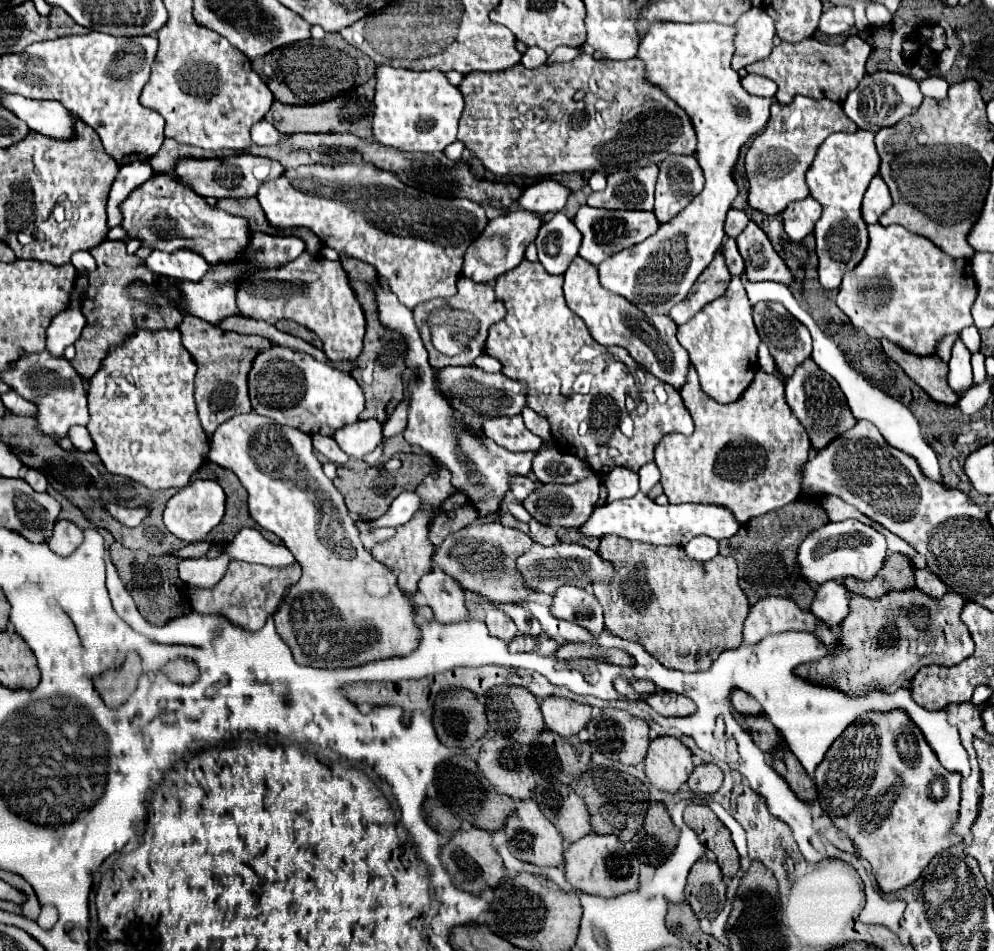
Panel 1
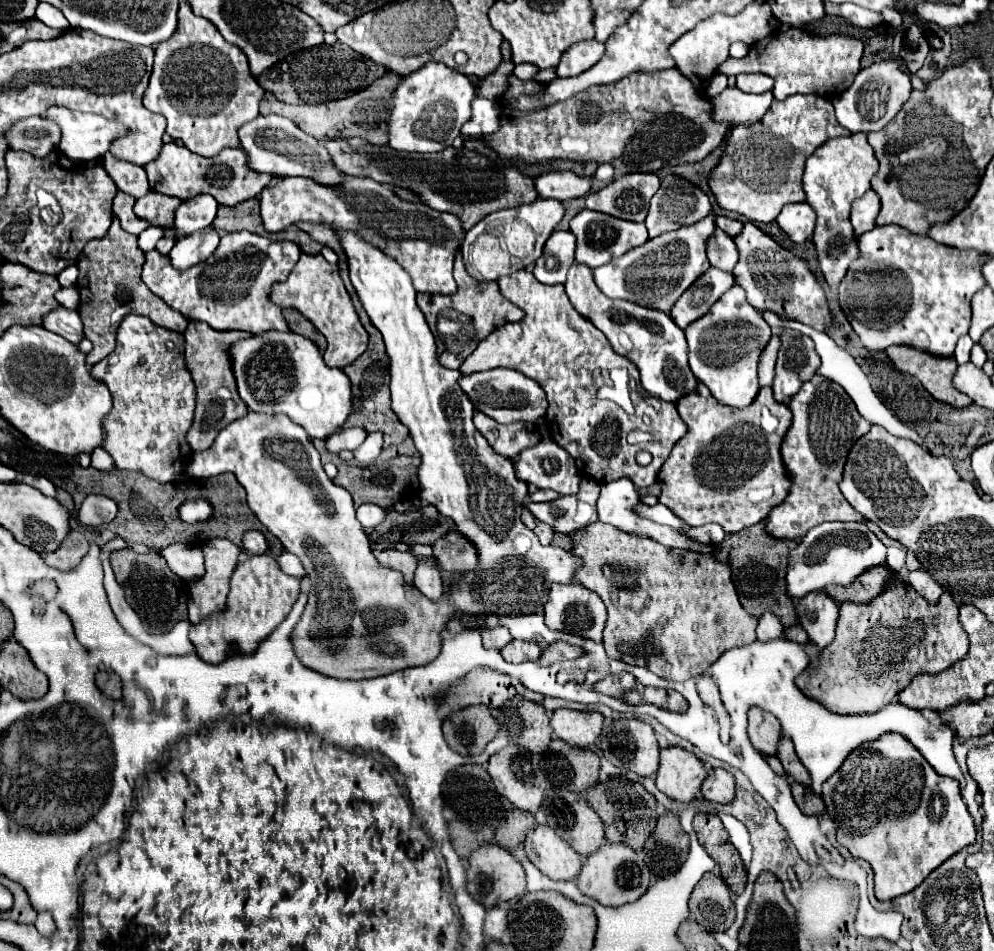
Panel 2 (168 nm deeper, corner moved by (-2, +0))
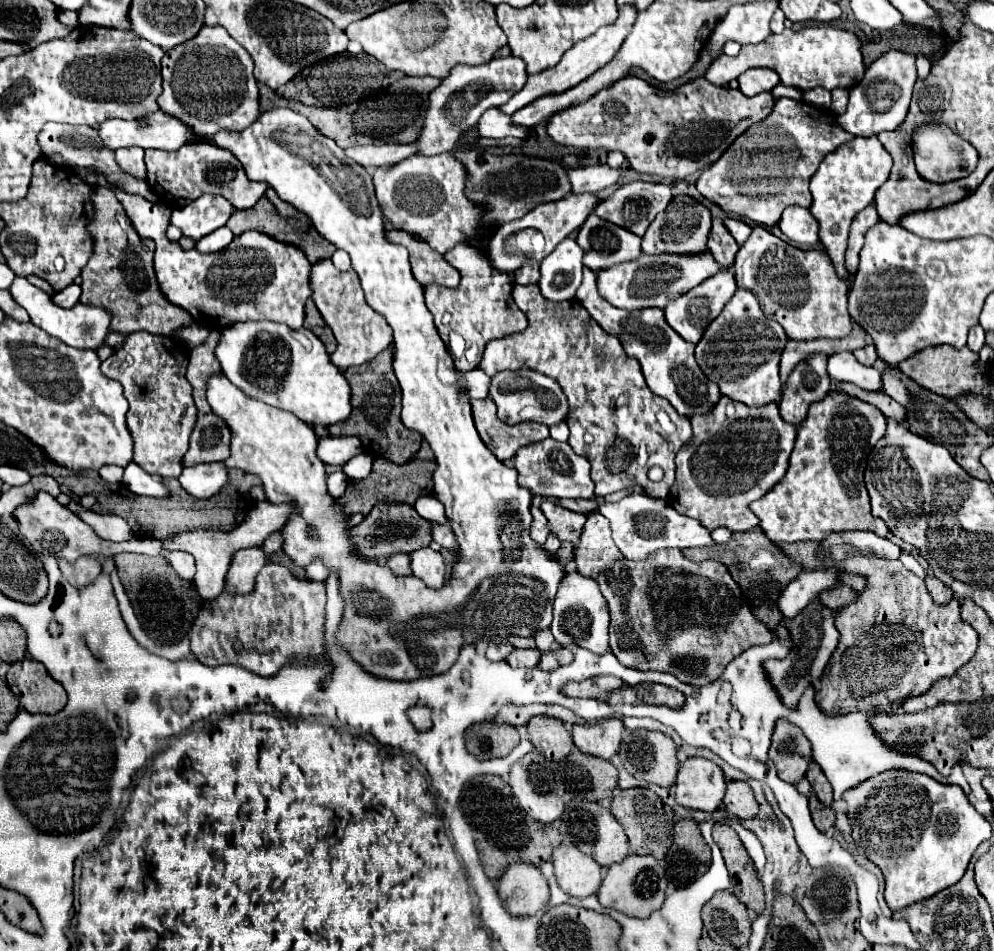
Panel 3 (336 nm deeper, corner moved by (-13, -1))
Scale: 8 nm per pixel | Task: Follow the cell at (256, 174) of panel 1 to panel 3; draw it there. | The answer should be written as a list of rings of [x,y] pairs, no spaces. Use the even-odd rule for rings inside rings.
[[[196,143],[184,145],[176,151],[160,151],[160,149],[146,149],[146,167],[148,167],[148,185],[156,191],[156,195],[170,205],[172,209],[184,207],[186,203],[198,199],[204,193],[216,193],[226,197],[236,209],[250,209],[256,201],[266,193],[266,183],[250,181],[244,173],[240,161],[212,143]]]

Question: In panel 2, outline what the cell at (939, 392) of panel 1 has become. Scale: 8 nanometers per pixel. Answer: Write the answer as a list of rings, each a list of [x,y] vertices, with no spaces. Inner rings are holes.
[[[889,346],[885,352],[897,370],[915,376],[935,400],[951,404],[955,408],[973,404],[969,396],[961,394],[953,386],[953,374],[959,366],[955,364],[953,356],[949,356],[945,362],[943,358],[931,356],[929,352],[907,346]]]

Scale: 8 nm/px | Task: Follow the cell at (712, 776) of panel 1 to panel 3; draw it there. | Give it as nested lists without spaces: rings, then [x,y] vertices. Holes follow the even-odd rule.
[[[728,781],[722,803],[728,813],[732,813],[740,819],[750,819],[758,813],[758,803],[752,797],[752,789],[744,781]]]

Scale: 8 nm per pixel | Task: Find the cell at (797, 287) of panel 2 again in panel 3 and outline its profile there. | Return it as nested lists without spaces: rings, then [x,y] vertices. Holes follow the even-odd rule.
[[[756,225],[736,255],[734,275],[738,287],[752,291],[766,317],[778,321],[790,339],[838,339],[852,331],[846,309],[848,283],[838,279],[826,253],[796,249]]]

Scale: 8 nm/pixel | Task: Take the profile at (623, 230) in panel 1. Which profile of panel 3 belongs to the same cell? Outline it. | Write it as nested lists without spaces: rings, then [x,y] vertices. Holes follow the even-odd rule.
[[[594,213],[578,229],[576,243],[584,249],[584,265],[592,271],[602,271],[622,261],[634,261],[642,255],[642,237]]]

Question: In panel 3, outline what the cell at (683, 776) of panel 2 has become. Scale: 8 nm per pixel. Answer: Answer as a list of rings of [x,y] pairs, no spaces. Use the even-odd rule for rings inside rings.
[[[690,757],[680,763],[676,777],[676,801],[690,809],[714,811],[724,797],[726,781],[718,765],[704,757]]]

